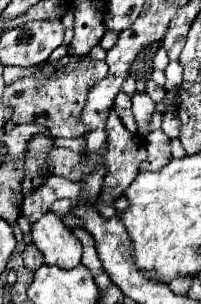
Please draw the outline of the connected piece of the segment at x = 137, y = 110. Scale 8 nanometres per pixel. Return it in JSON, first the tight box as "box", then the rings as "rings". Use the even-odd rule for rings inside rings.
{"box":[132,92,154,132],"rings":[[[134,92],[132,96],[132,110],[134,110],[134,118],[136,118],[136,124],[138,124],[138,132],[146,128],[146,122],[150,118],[150,114],[154,112],[154,102],[150,100],[148,94],[144,92]]]}

